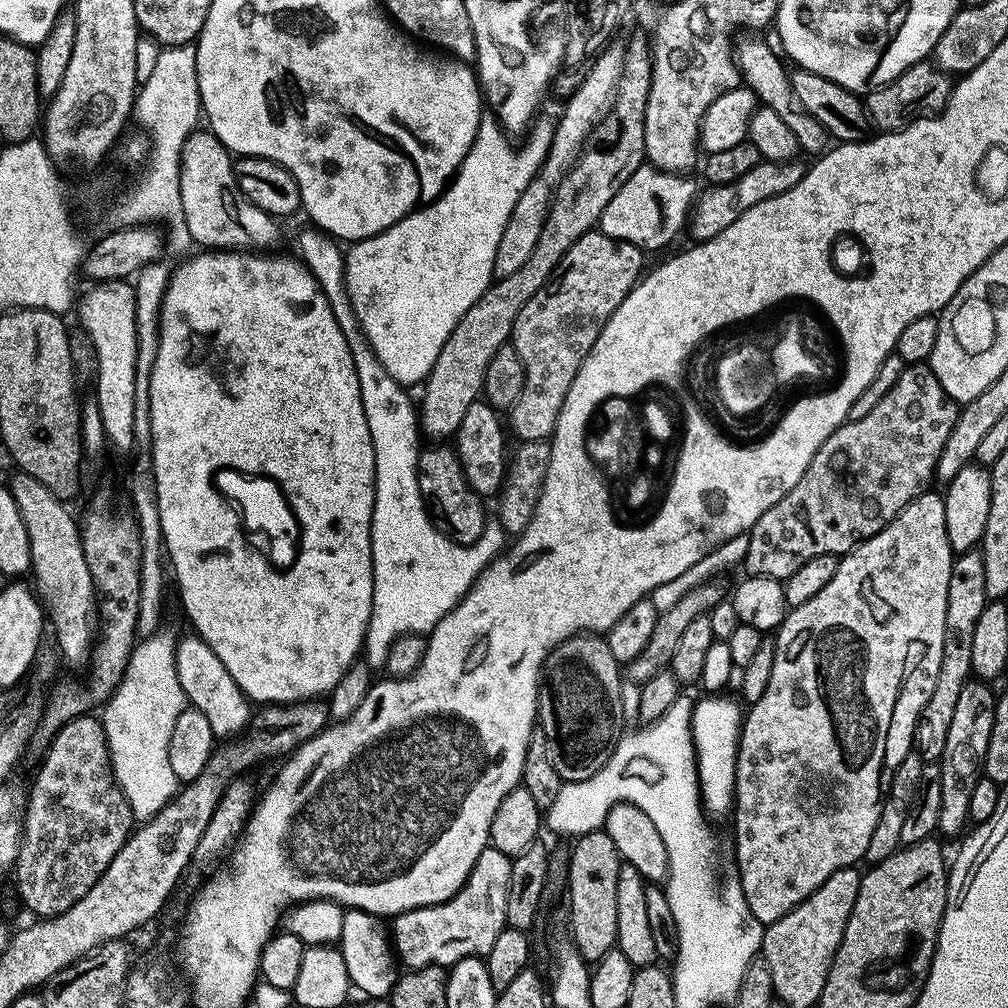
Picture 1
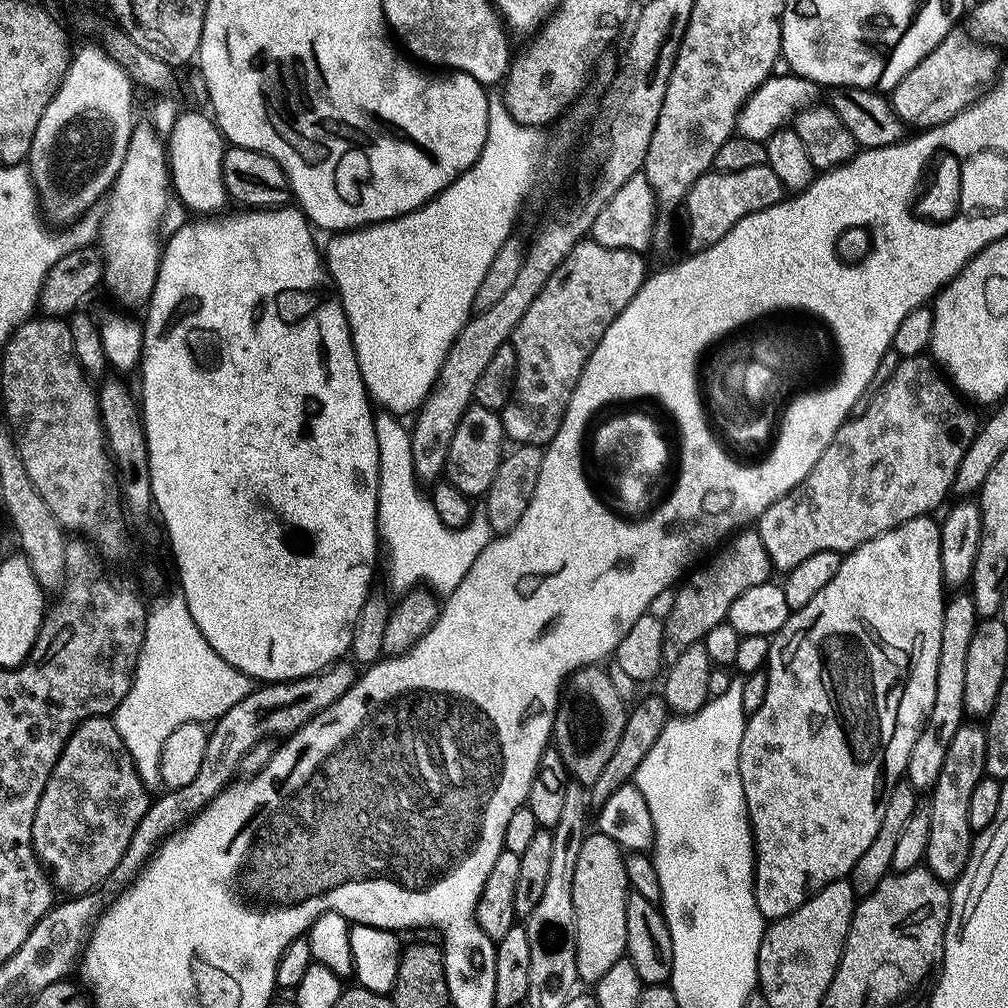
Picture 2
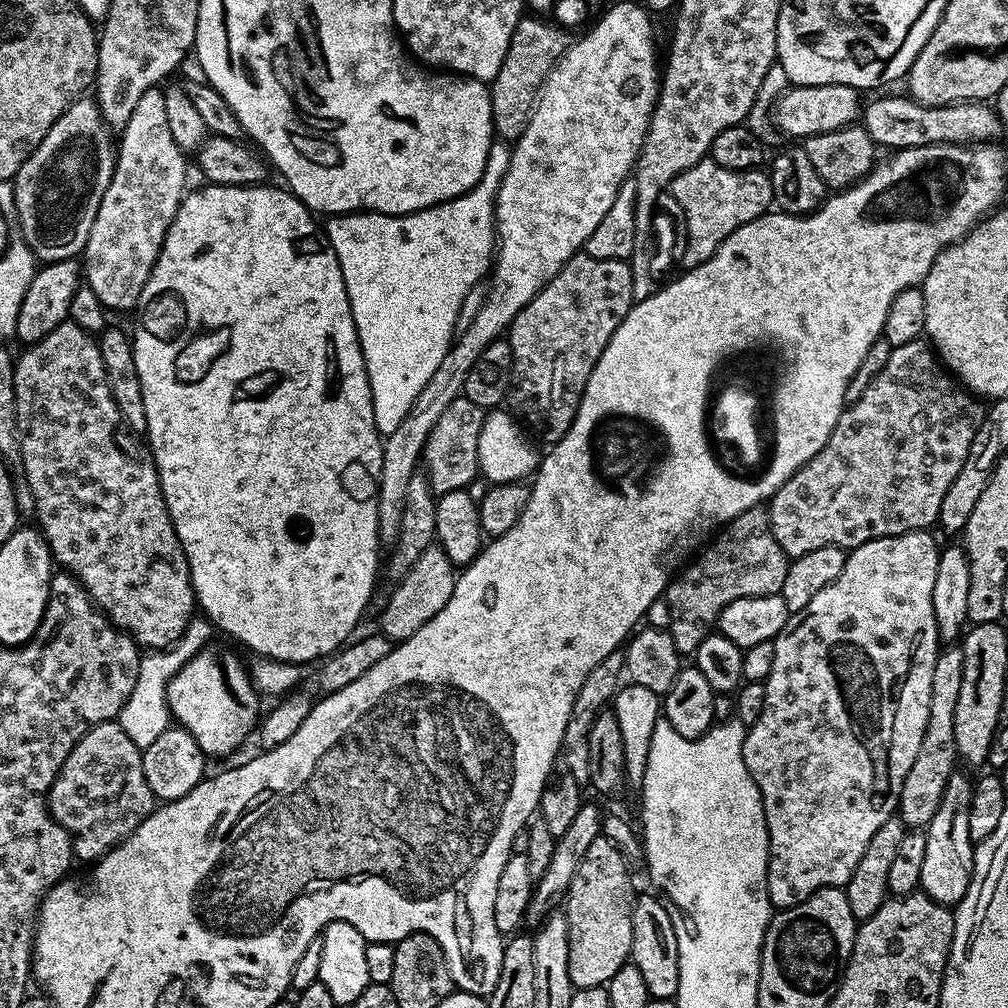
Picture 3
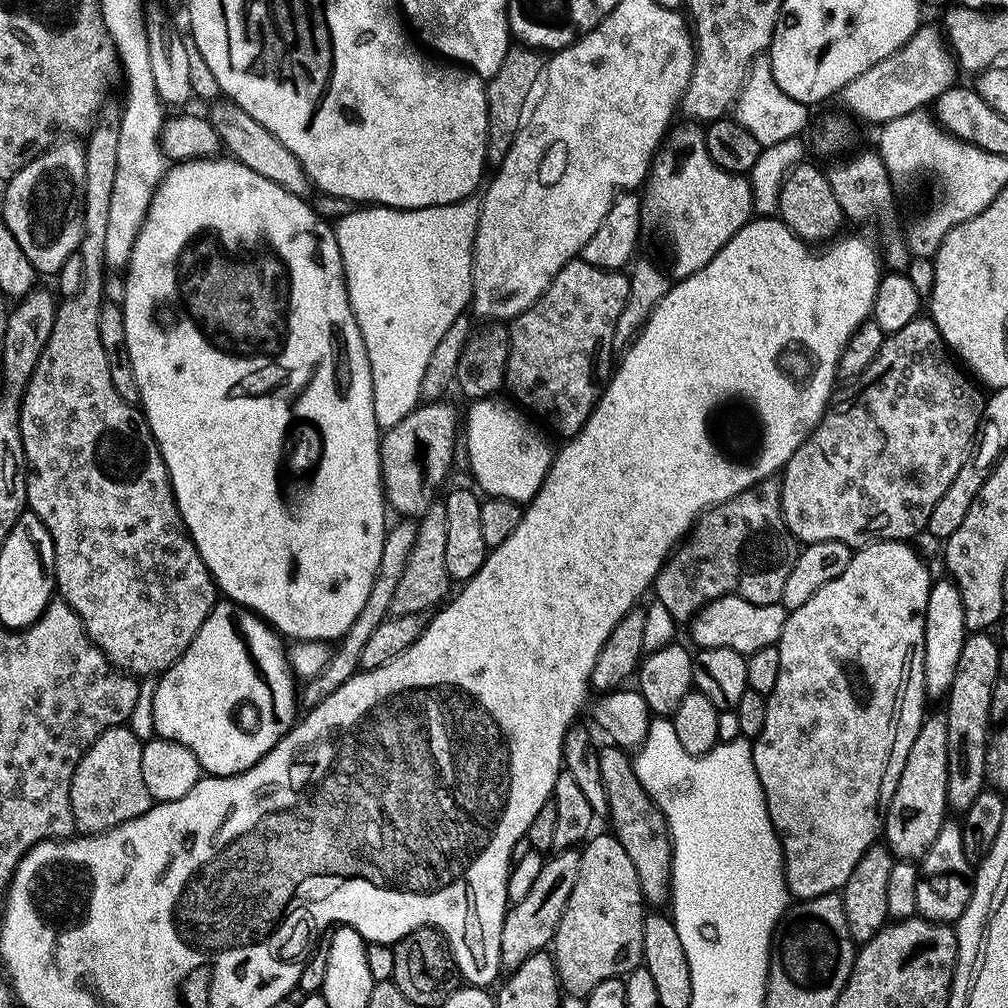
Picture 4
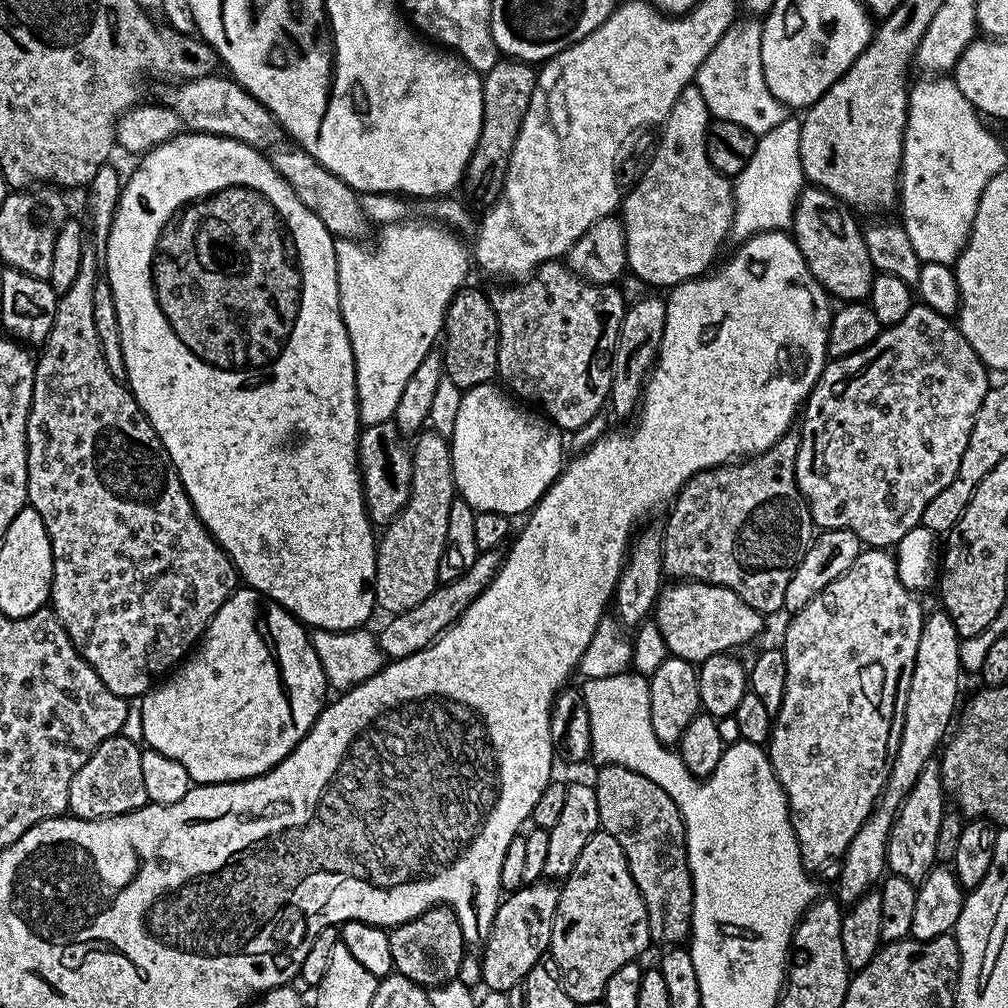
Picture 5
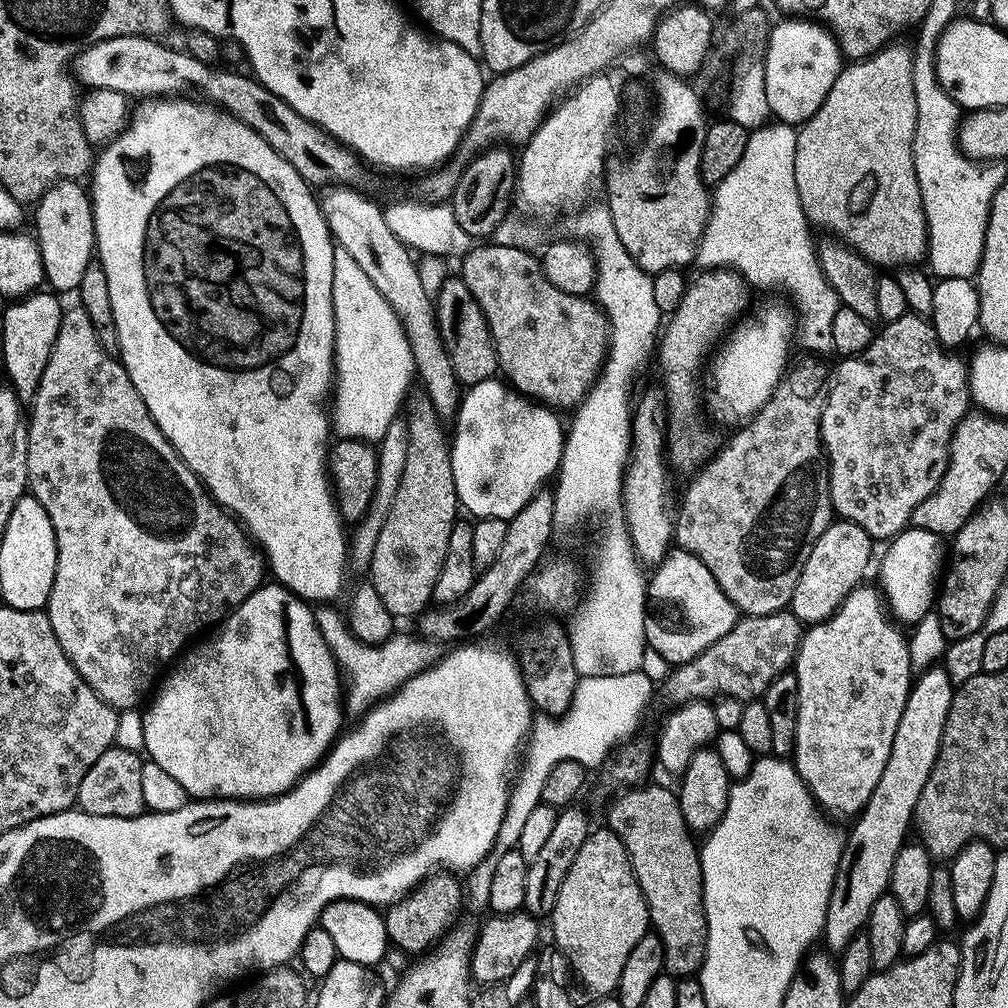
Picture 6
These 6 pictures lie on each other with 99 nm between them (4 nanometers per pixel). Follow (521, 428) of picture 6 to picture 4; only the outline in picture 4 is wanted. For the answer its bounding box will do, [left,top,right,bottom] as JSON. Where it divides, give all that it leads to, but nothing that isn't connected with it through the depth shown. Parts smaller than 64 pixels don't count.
[468,398,554,502]

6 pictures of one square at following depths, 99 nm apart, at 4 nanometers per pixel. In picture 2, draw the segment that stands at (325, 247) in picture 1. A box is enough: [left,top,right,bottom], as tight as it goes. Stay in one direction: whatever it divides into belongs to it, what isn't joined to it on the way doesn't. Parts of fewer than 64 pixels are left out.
[374,410,494,594]

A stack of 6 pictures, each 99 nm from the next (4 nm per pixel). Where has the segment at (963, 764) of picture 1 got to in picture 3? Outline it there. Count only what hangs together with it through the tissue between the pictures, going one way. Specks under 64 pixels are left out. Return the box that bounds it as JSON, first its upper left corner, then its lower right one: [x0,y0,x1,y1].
[920,770,976,906]

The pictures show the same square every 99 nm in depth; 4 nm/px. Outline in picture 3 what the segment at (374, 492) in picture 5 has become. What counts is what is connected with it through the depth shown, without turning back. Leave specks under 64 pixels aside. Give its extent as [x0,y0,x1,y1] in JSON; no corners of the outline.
[422,394,485,497]

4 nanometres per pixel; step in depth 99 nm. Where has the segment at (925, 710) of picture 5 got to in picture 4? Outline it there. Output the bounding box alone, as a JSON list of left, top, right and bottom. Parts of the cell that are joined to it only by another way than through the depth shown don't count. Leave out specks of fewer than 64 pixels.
[924,578,970,697]

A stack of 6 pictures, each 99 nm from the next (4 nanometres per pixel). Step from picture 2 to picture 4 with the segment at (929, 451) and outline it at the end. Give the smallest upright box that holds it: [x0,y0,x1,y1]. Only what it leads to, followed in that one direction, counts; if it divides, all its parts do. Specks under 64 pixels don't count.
[780,318,985,550]

